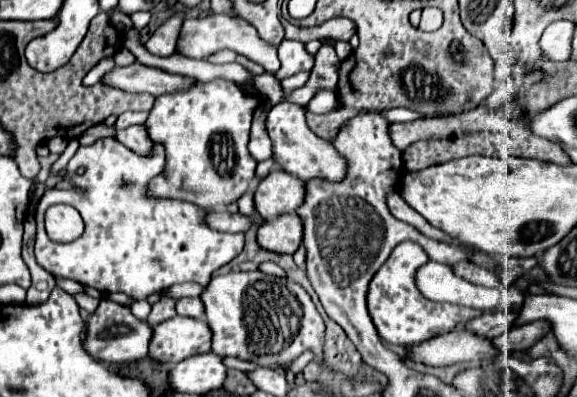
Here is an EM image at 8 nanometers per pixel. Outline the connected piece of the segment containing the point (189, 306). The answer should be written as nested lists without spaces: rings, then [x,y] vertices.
[[[181,298],[175,304],[179,316],[189,316],[195,320],[203,320],[203,302],[199,298]]]

